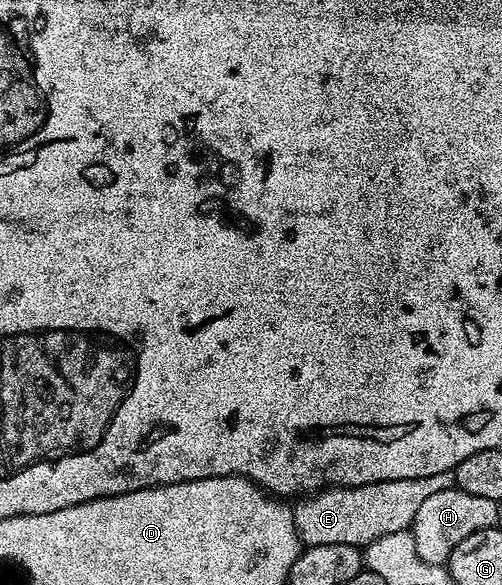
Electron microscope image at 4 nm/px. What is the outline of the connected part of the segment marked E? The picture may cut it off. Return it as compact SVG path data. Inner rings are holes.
M451 473L414 480L382 480L378 484L361 486L330 486L301 497L292 506L292 515L304 546L350 544L363 548L382 536L390 536L390 532L408 530L414 516L418 516L418 508L422 508L428 497L434 496L434 492L453 489L453 486Z

